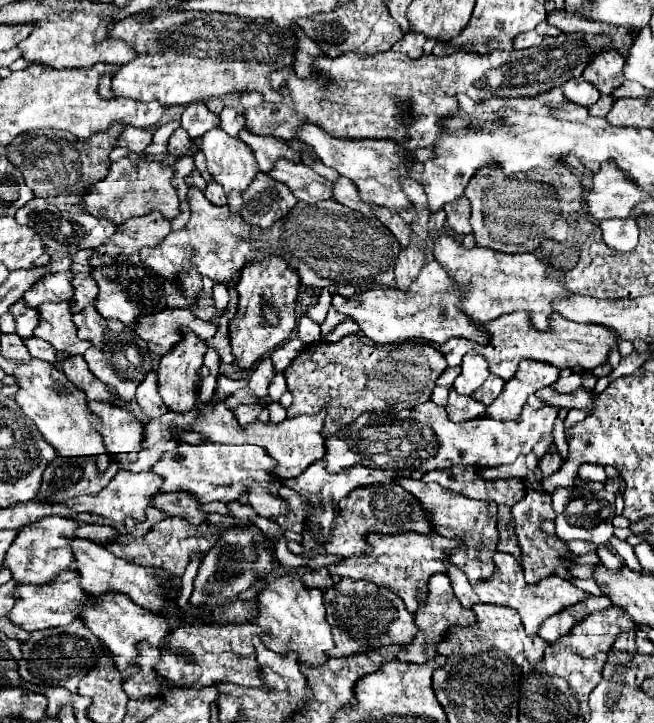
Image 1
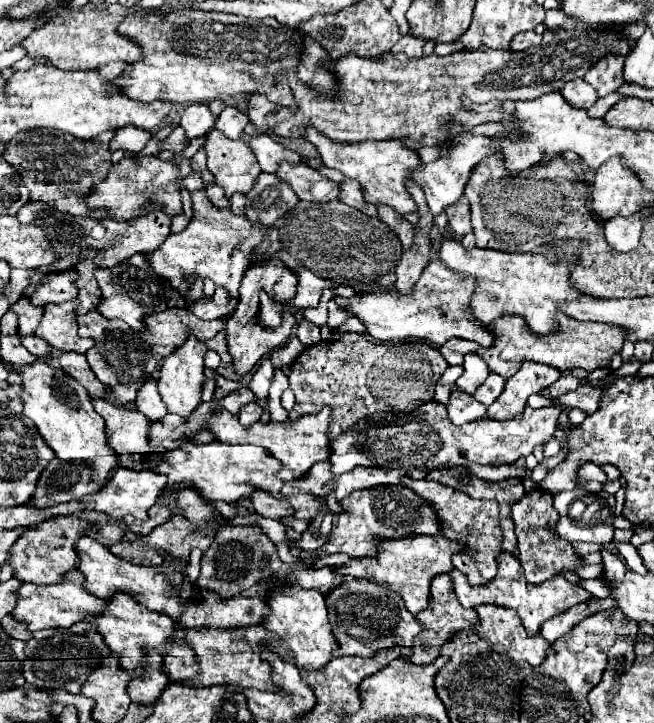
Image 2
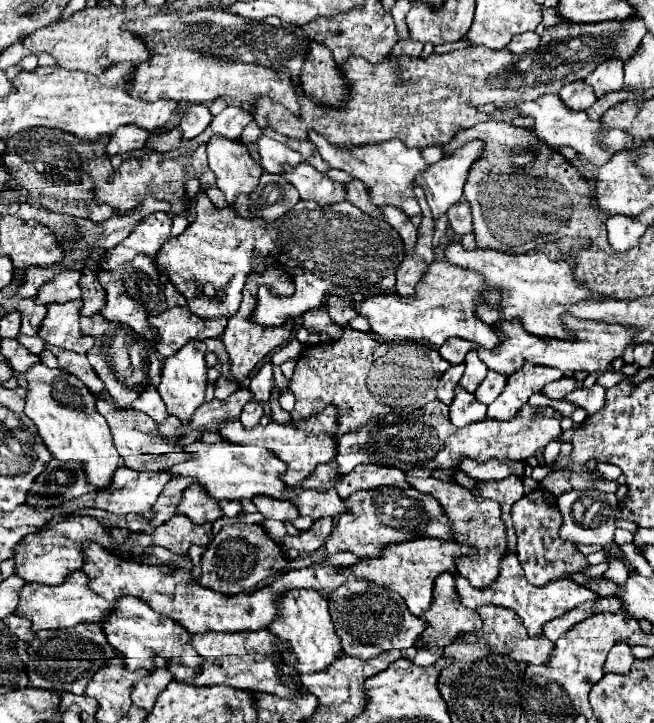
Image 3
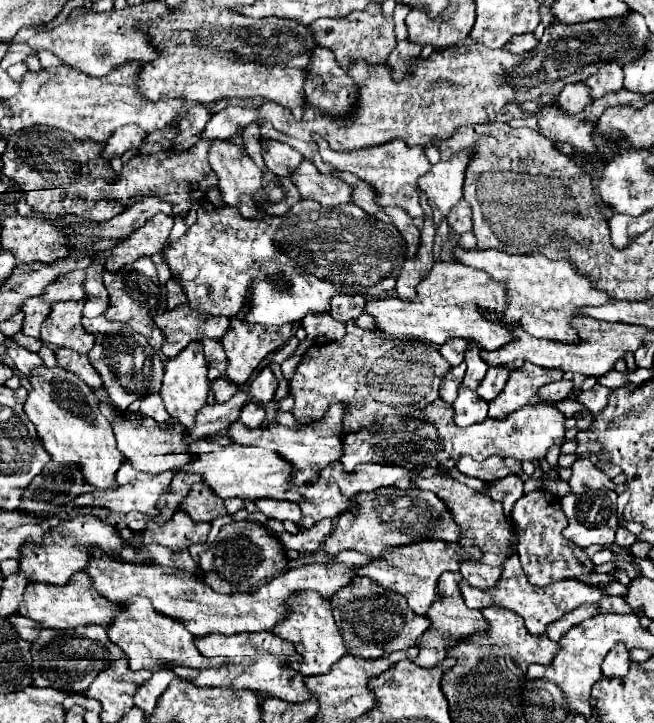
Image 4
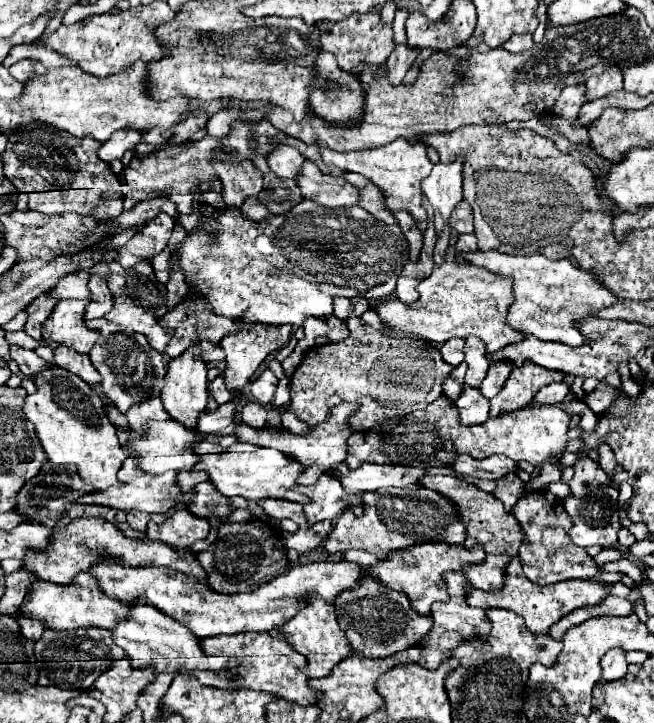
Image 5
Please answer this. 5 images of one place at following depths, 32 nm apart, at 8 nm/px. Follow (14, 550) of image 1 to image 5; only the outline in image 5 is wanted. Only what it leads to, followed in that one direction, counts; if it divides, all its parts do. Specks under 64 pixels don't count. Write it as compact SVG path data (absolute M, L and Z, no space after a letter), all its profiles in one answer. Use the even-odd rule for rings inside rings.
M76 518L66 526L58 526L50 536L50 544L44 552L28 552L24 566L32 570L40 580L52 580L56 584L72 584L78 572L90 570L100 560L116 560L124 566L166 566L186 576L194 576L202 584L208 584L208 574L188 548L172 548L154 540L134 540L124 536L118 526L102 518Z

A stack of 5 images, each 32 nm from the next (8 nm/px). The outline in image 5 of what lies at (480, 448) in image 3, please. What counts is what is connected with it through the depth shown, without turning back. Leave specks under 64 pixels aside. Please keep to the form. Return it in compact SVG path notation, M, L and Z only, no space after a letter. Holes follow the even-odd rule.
M442 396L428 404L426 410L412 412L404 418L392 418L384 424L376 424L372 430L358 432L348 440L346 464L354 470L366 462L370 464L404 464L416 468L446 466L456 454L470 454L474 458L486 458L492 454L504 454L516 462L526 460L534 466L550 462L564 470L562 456L568 446L568 422L570 416L558 406L528 406L524 410L506 412L498 418L488 418L478 426L460 424L456 404Z

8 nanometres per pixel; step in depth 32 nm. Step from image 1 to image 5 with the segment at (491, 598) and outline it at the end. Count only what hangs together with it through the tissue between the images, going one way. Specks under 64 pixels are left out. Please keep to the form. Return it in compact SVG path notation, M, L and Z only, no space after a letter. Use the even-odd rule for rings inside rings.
M512 560L506 568L506 584L502 590L498 592L484 592L484 590L470 590L468 592L468 604L470 606L478 606L478 608L504 608L504 610L512 610L518 616L524 618L526 628L532 634L548 634L548 628L552 624L556 624L556 620L564 618L568 612L572 612L574 608L584 608L584 606L594 606L600 604L600 600L604 600L604 596L608 596L612 590L612 584L604 584L604 582L594 582L594 580L564 580L564 582L556 582L556 584L548 584L548 586L540 586L540 584L532 584L522 570L520 560Z

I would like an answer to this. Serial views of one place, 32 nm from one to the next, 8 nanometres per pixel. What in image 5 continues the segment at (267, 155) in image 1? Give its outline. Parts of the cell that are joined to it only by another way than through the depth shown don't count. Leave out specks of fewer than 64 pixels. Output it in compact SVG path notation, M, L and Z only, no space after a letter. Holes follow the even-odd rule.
M278 146L274 148L274 152L266 158L270 170L274 174L278 174L280 178L296 178L296 172L300 172L300 164L304 162L306 158L296 150L296 148L290 148L290 146Z

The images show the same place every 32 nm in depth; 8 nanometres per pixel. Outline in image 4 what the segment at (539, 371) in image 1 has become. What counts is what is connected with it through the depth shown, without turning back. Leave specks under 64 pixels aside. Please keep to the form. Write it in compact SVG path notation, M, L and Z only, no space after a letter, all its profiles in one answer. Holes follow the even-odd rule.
M524 362L522 368L516 368L516 372L510 372L508 384L504 390L490 402L488 416L490 418L506 418L516 408L522 408L530 402L530 398L544 386L556 380L562 380L564 372L560 370L548 370L540 368L536 364Z

